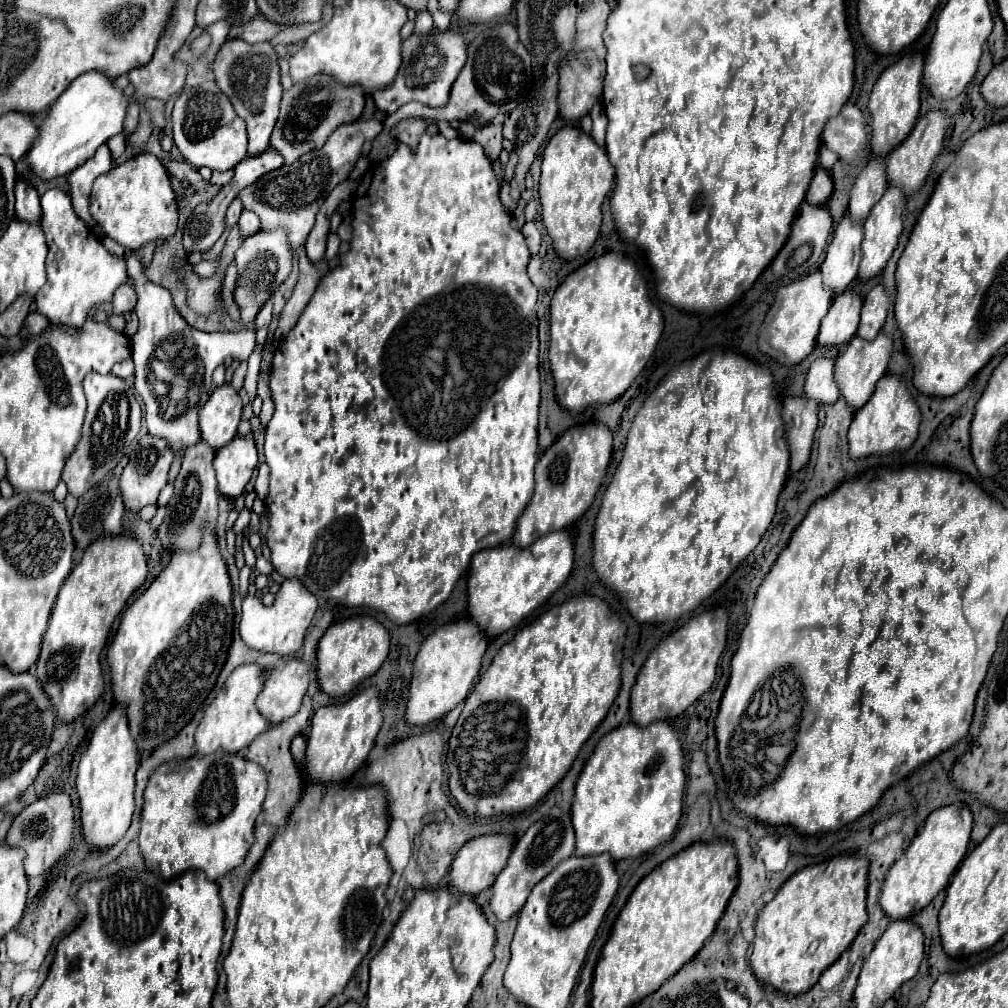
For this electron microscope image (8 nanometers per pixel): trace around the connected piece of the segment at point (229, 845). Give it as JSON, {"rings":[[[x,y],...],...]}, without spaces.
{"rings":[[[215,752],[197,758],[193,764],[177,766],[157,766],[145,788],[145,804],[141,812],[141,834],[139,848],[143,852],[147,868],[157,876],[171,880],[191,868],[203,868],[207,878],[215,882],[219,876],[227,874],[235,866],[241,866],[251,844],[255,818],[261,812],[261,804],[267,794],[267,776],[255,762],[231,752]]]}

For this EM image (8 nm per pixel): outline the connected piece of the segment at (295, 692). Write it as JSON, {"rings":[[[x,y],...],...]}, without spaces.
{"rings":[[[289,658],[281,668],[269,672],[263,692],[257,698],[259,712],[273,724],[293,716],[307,692],[311,664],[303,658]]]}

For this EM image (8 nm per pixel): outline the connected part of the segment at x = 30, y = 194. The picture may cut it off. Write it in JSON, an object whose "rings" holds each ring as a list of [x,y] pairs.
{"rings":[[[17,180],[15,184],[15,214],[25,222],[35,222],[41,218],[39,194],[27,180]]]}

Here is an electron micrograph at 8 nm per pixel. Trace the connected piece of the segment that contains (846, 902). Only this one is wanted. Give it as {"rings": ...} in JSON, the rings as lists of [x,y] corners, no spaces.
{"rings":[[[849,854],[805,866],[793,874],[757,918],[749,956],[755,976],[785,994],[807,992],[819,980],[821,972],[851,946],[867,922],[867,870],[867,858]]]}

